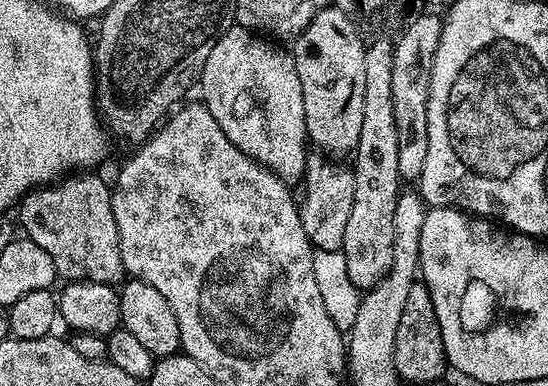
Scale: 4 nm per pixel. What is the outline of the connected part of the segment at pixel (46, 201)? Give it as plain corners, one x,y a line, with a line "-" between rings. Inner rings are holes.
77,172
72,176
66,177
64,180
58,181
56,184
42,186
36,190
30,190
19,203
19,211
21,210
21,222
19,218
19,226
23,229
24,237
30,238
35,244
39,244
39,248
43,248
43,252
47,252
47,256
51,256
51,264
55,264
58,275
66,283
70,282
98,282
99,284
107,284
116,287
118,283
126,277
125,265
123,264
123,256
119,252
119,228
115,228
115,212
113,211
113,192
110,183
104,182
97,175
97,172

